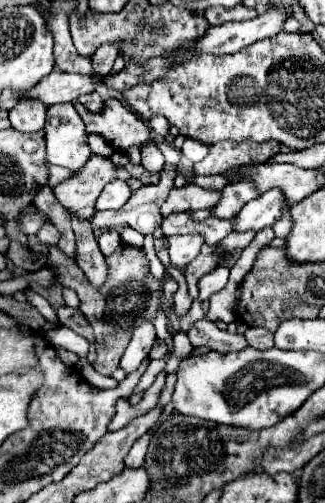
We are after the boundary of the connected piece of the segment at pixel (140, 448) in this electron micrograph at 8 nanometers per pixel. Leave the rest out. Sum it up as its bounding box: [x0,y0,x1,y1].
[125,432,151,468]

